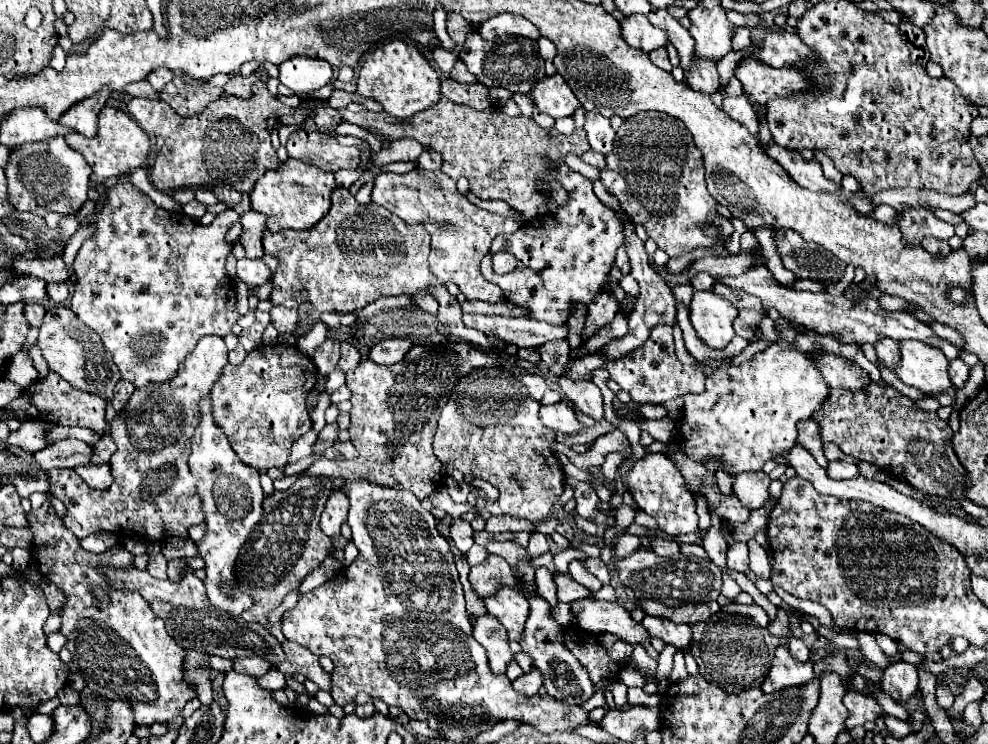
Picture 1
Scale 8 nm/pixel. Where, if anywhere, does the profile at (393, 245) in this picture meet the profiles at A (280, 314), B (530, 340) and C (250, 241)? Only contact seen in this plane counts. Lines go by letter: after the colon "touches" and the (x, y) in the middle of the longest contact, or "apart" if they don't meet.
A: touches (285, 306)
B: touches (473, 327)
C: touches (262, 242)

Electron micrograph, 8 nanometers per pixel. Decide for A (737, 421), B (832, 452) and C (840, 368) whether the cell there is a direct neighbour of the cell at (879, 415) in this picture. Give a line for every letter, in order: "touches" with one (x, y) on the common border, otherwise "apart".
A: touches (823, 403)
B: touches (840, 449)
C: touches (851, 389)

